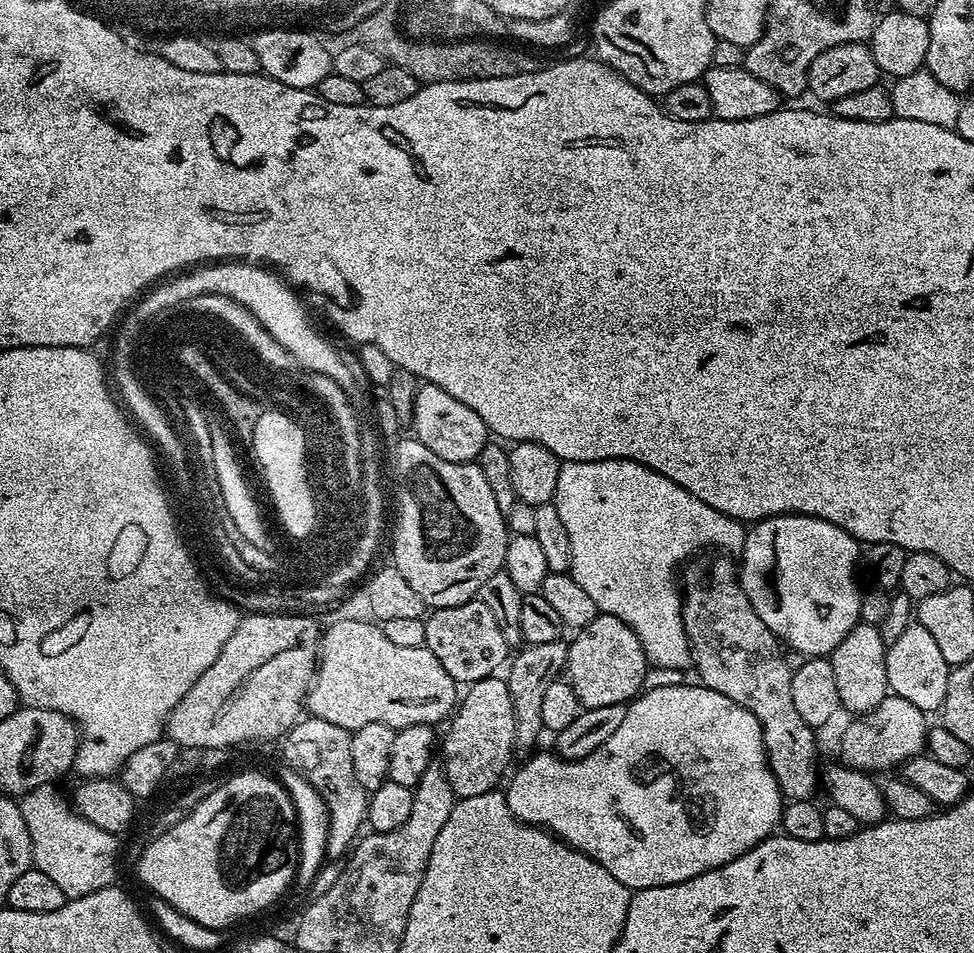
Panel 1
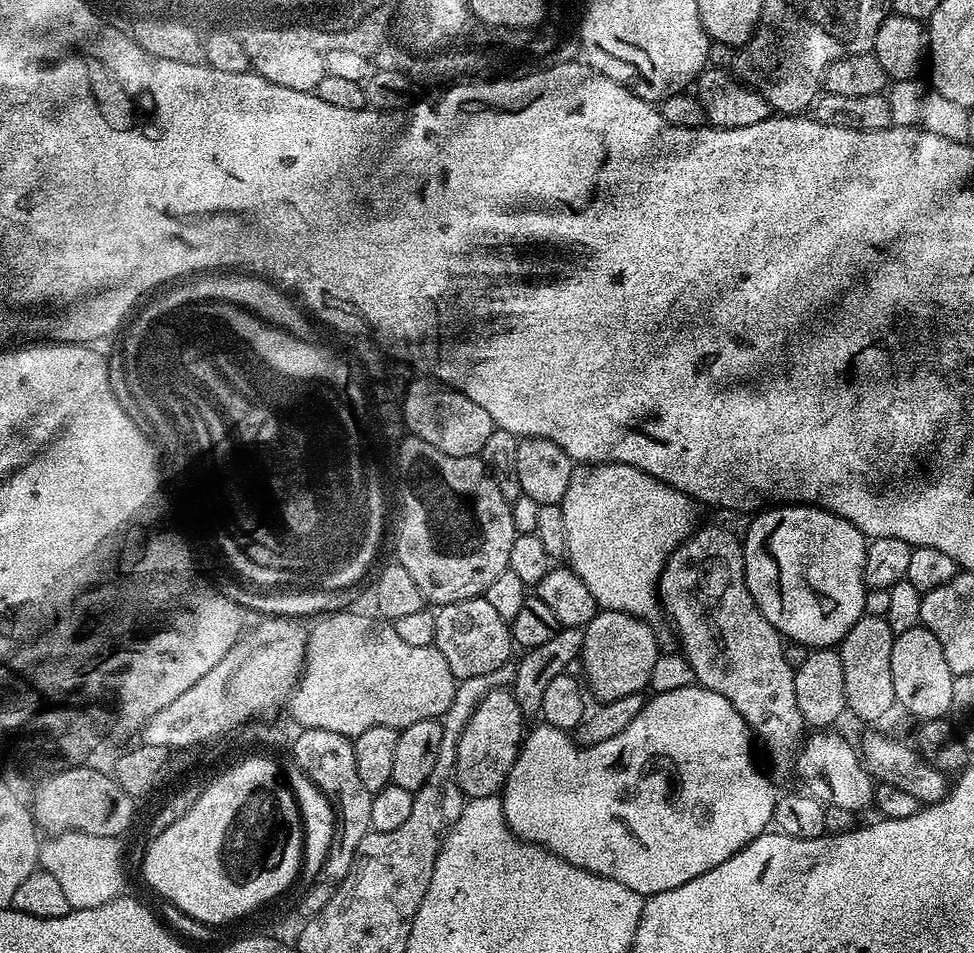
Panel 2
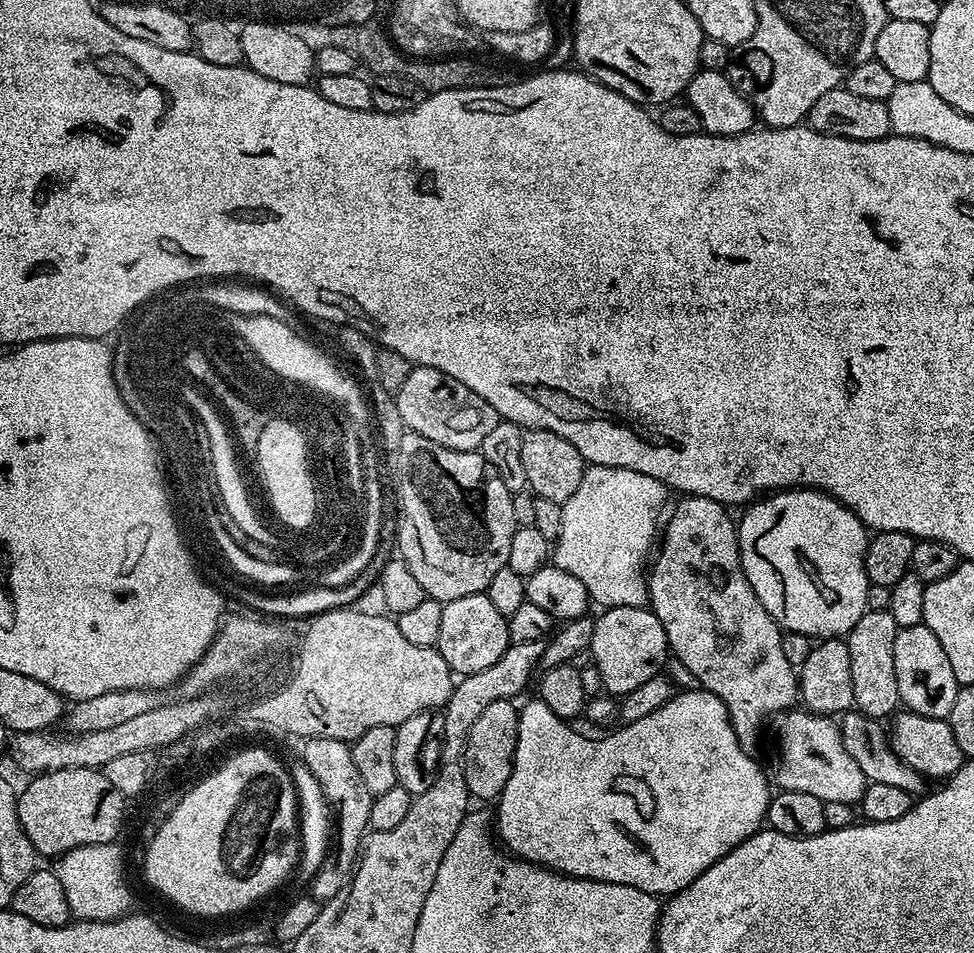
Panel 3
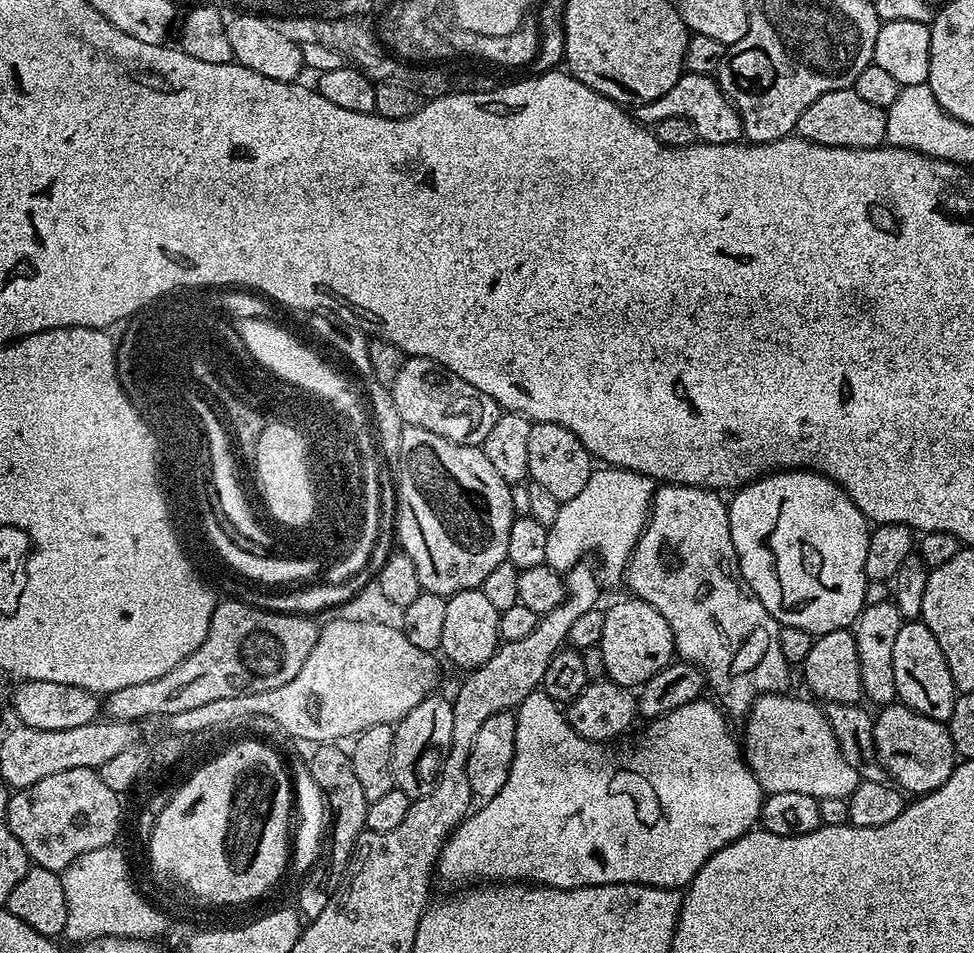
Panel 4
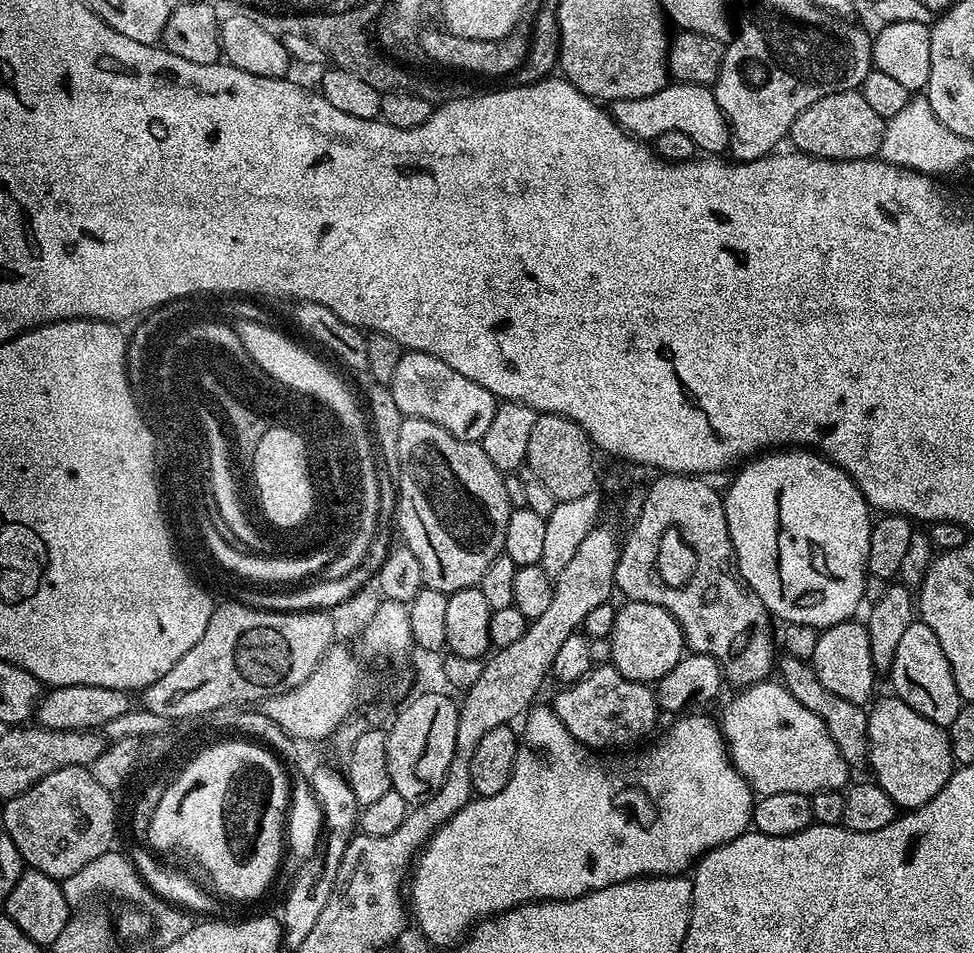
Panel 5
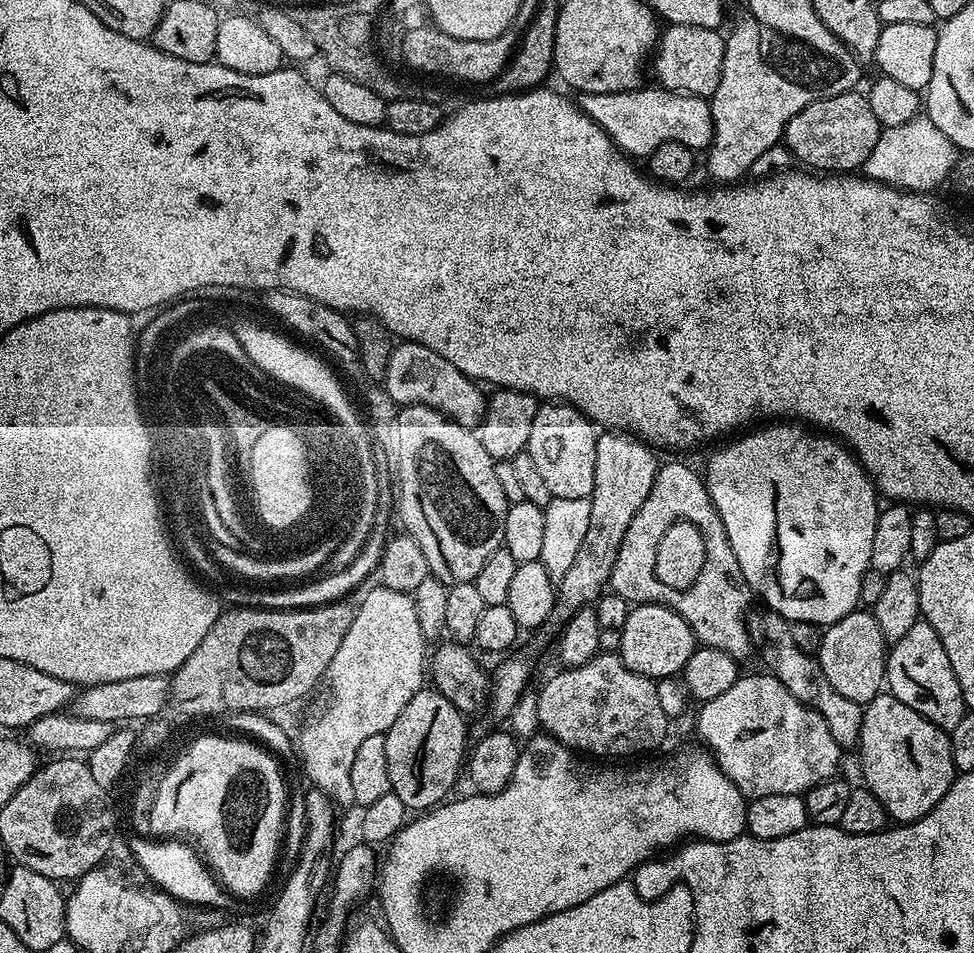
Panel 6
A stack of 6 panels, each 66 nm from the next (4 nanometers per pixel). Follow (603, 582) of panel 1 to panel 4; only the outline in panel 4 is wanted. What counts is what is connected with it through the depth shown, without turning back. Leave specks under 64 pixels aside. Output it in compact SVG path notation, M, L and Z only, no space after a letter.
M600 466L595 469L586 482L586 486L575 498L563 501L558 510L558 518L548 529L546 538L546 563L561 574L567 574L575 564L585 559L588 552L597 552L604 559L604 568L608 576L616 580L625 575L628 559L632 556L634 546L638 538L644 533L644 526L648 523L652 497L654 495L654 482L649 476L643 476L637 472L631 472L625 468L613 468L611 466Z

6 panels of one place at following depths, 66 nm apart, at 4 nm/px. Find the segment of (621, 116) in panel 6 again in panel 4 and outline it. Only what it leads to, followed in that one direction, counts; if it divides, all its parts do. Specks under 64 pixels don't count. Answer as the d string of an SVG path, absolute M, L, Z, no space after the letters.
M685 71L666 94L649 104L639 105L634 115L648 126L655 126L664 118L686 118L690 126L694 126L697 137L706 144L734 144L744 134L738 110L729 102L728 95L720 89L719 79L712 74Z

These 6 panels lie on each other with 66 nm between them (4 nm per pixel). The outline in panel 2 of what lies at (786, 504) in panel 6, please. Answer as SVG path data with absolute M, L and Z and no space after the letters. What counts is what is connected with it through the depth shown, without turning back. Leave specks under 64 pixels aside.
M780 508L777 512L770 512L759 517L753 524L756 525L749 530L748 537L745 538L744 544L742 543L742 555L750 594L758 606L758 610L762 610L762 618L766 618L766 622L770 622L770 626L774 626L774 630L780 633L789 645L803 648L809 654L813 652L832 652L842 642L842 638L846 638L846 634L850 634L850 626L854 626L864 616L864 593L866 591L864 583L865 545L862 543L861 537L857 536L856 531L850 525L845 524L844 521L839 520L837 516L832 516L829 512L819 512L813 508Z

